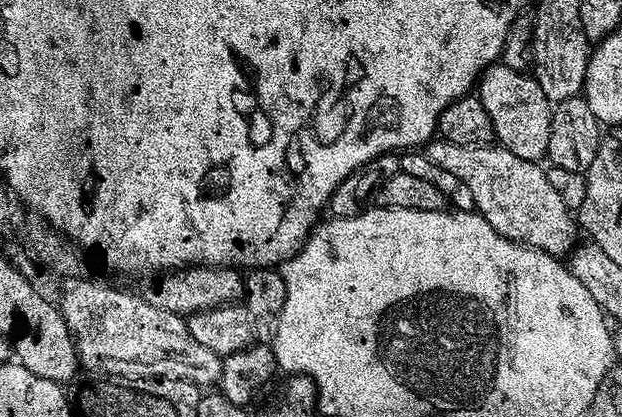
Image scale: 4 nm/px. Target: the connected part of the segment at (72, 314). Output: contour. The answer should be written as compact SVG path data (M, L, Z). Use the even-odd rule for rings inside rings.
M86 283L67 291L60 308L85 368L99 369L99 374L114 379L172 379L199 387L219 384L223 358L197 342L185 318L156 307L145 296L133 297L108 285L82 284Z

